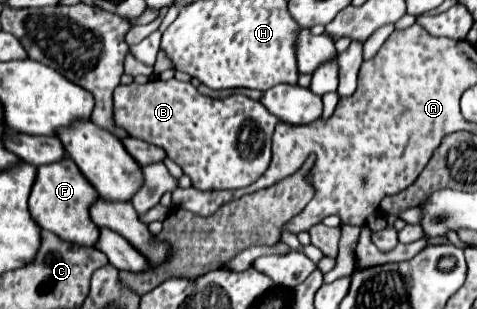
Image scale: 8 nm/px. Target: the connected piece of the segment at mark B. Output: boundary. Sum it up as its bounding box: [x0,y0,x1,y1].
[114,79,278,191]

